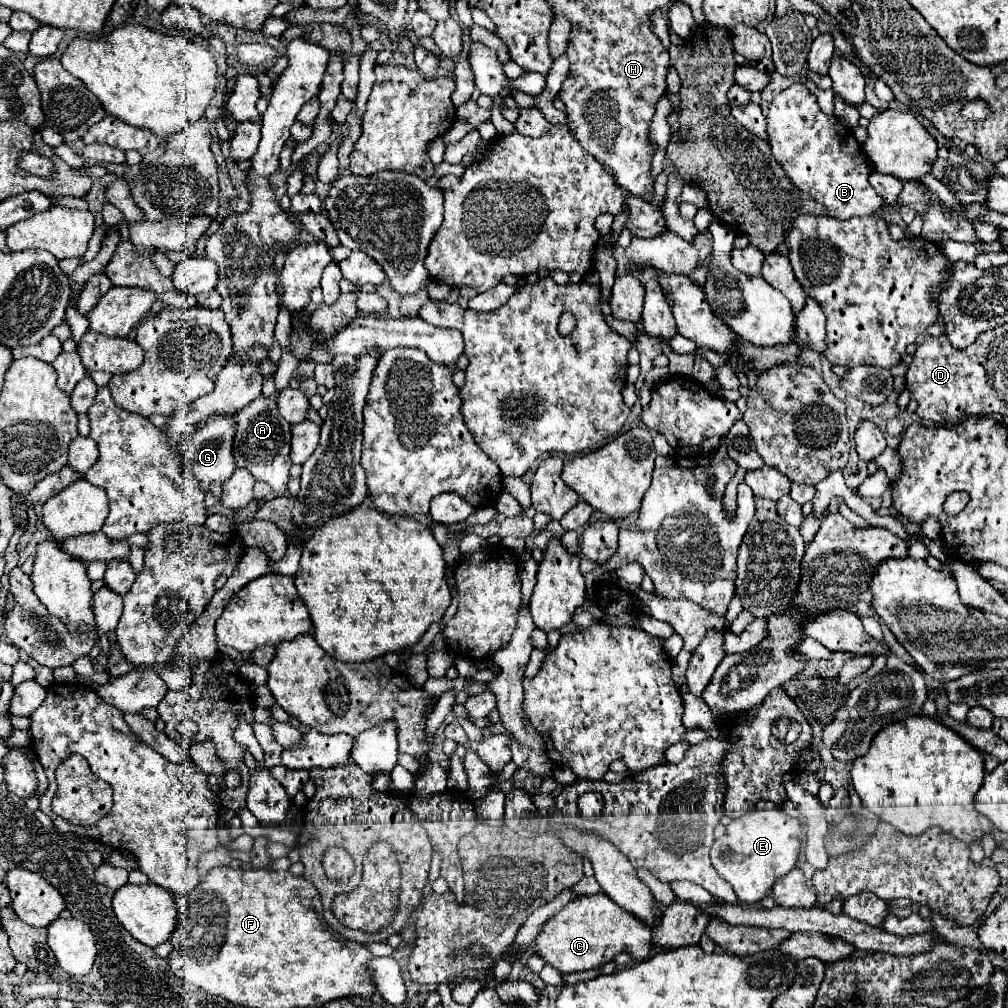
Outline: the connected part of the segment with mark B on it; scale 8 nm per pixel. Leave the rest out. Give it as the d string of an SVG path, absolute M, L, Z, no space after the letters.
M793 83L771 101L767 113L767 135L771 139L769 145L773 157L781 163L795 187L825 205L829 217L865 217L873 215L873 211L883 205L883 199L879 199L869 183L873 167L867 157L861 157L861 145L837 117L825 115L819 109L815 95L809 93L805 85Z

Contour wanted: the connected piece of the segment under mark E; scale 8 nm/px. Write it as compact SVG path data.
M763 803L757 811L749 811L731 821L727 835L717 839L711 847L711 863L717 873L733 885L739 901L753 905L767 895L775 879L783 877L797 865L801 843L803 823L797 817L789 817L779 805Z

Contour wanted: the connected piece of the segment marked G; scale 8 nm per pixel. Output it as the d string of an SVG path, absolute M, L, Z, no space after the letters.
M215 417L203 423L191 439L187 439L181 447L181 465L185 471L189 471L197 481L199 489L203 493L209 491L211 483L223 485L235 471L235 459L233 459L233 433L235 423L231 417Z

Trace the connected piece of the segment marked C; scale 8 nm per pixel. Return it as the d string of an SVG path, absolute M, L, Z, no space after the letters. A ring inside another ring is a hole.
M597 893L589 897L577 897L563 907L545 923L535 943L539 955L543 955L549 965L561 973L573 973L601 967L603 963L613 961L613 957L619 953L629 953L639 961L647 959L651 949L651 929L641 919L615 905L605 893Z

